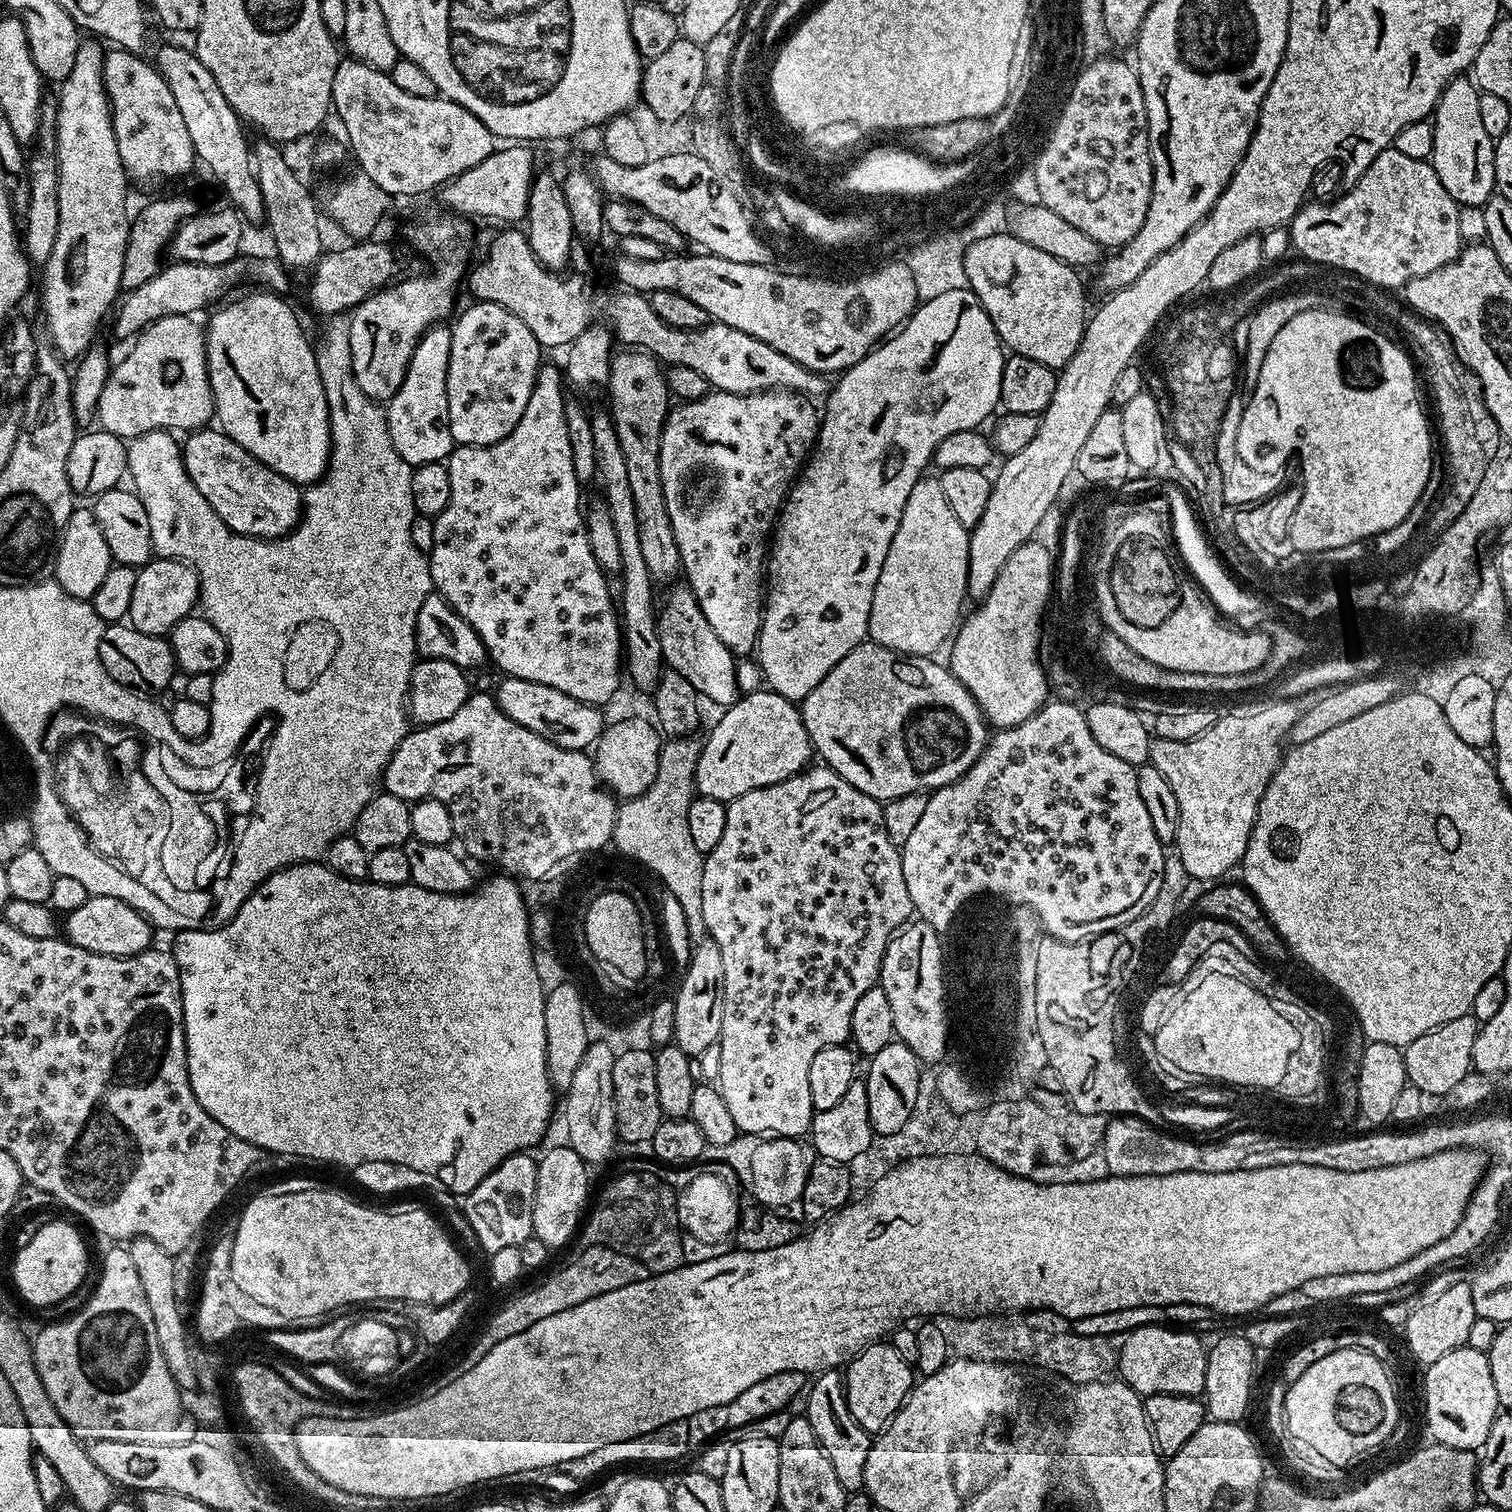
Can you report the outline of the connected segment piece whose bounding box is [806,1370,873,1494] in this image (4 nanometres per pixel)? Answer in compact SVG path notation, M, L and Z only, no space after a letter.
M833 1370L819 1373L813 1380L816 1381L814 1381L813 1384L811 1381L810 1387L806 1392L806 1400L808 1396L808 1409L806 1409L806 1415L810 1422L810 1426L814 1426L814 1434L822 1446L826 1458L830 1458L830 1466L834 1466L834 1474L838 1477L838 1482L842 1482L845 1493L859 1493L864 1487L866 1454L870 1454L870 1446L872 1445L873 1437L866 1430L862 1430L862 1426L858 1426L858 1422L854 1422L854 1418L850 1414L850 1406L846 1406L844 1377L839 1371Z

